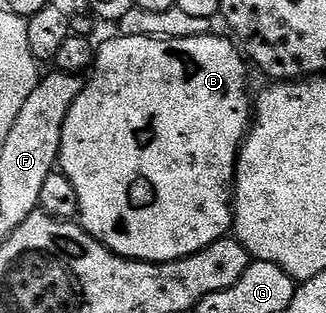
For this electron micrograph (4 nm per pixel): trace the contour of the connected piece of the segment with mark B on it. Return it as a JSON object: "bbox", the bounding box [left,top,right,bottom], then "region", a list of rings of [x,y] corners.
{"bbox":[58,32,252,262],"region":[[[207,32],[200,36],[188,36],[187,38],[149,38],[146,34],[140,36],[128,36],[122,34],[118,38],[110,38],[103,46],[99,45],[96,50],[96,57],[92,67],[92,73],[89,75],[88,81],[85,83],[83,90],[79,94],[79,98],[71,106],[71,110],[64,120],[62,130],[62,146],[59,148],[58,162],[60,163],[61,173],[66,175],[76,190],[76,196],[79,198],[78,212],[80,215],[80,225],[83,230],[90,233],[100,244],[104,244],[114,254],[119,254],[121,258],[132,258],[136,262],[175,262],[181,258],[187,258],[193,254],[200,253],[204,248],[208,248],[212,244],[216,244],[221,238],[227,237],[231,233],[234,225],[234,169],[238,167],[238,152],[245,142],[247,133],[252,125],[252,94],[246,91],[246,66],[247,59],[244,57],[241,49],[229,37],[221,38],[218,34]]]}

